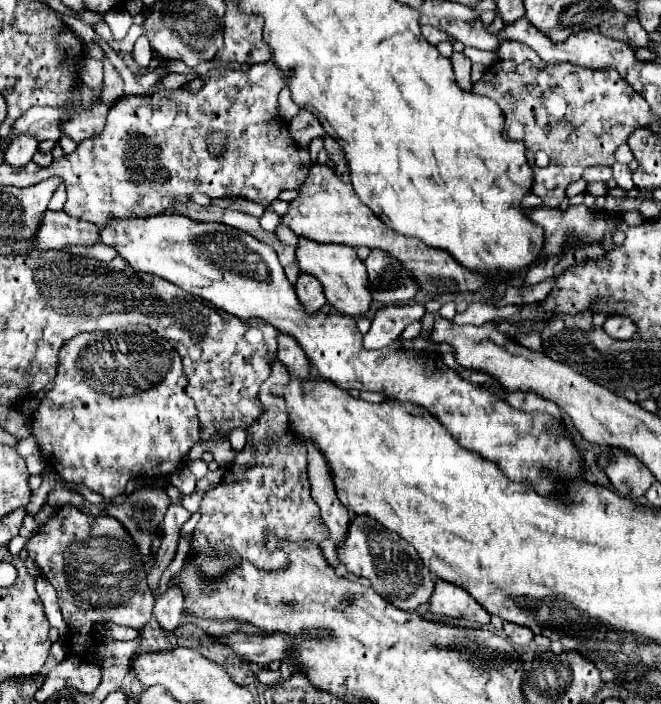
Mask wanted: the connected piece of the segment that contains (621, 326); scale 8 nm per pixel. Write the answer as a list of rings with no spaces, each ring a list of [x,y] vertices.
[[[612,315],[604,323],[604,331],[614,339],[632,339],[636,333],[636,325],[624,315]]]

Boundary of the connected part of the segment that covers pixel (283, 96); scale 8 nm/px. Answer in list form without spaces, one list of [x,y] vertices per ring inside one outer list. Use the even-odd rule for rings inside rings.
[[[284,87],[278,97],[279,114],[284,120],[290,120],[300,111],[300,107],[292,101],[291,93],[288,87]]]

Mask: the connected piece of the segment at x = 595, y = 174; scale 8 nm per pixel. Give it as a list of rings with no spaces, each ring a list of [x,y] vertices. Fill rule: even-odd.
[[[588,167],[582,175],[584,181],[604,181],[608,183],[612,179],[612,167]]]

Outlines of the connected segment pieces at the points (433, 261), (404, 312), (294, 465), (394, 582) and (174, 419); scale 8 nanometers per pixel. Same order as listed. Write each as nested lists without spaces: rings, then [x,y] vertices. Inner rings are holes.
[[[322,163],[310,165],[310,175],[300,187],[298,199],[290,203],[290,209],[282,217],[282,223],[288,225],[298,237],[306,237],[318,243],[344,243],[350,247],[366,245],[370,249],[378,247],[382,251],[388,251],[390,255],[394,255],[404,263],[404,267],[412,273],[420,289],[430,295],[454,293],[454,291],[478,291],[486,287],[488,281],[492,281],[484,273],[468,271],[464,265],[456,263],[456,259],[448,251],[426,247],[416,237],[406,237],[392,231],[390,227],[384,227],[384,223],[380,223],[380,219],[376,219],[376,215],[372,215],[372,211],[368,211],[364,203],[360,203],[354,187],[350,183],[342,183],[336,177],[334,169]]]
[[[422,303],[380,307],[372,319],[370,331],[364,335],[364,347],[366,349],[388,347],[394,339],[400,337],[406,325],[422,319],[424,313],[426,309]]]
[[[276,358],[271,364],[270,377],[259,391],[264,415],[260,415],[260,419],[248,427],[246,447],[236,455],[236,461],[228,467],[218,487],[204,493],[200,505],[202,517],[190,541],[190,559],[196,563],[196,567],[200,567],[204,577],[216,579],[226,575],[228,571],[236,569],[240,559],[248,559],[260,569],[270,569],[268,559],[278,561],[278,549],[266,549],[266,531],[272,531],[284,541],[320,543],[328,539],[320,509],[310,492],[306,445],[290,431],[290,425],[286,425],[288,415],[284,401],[271,395],[272,385],[285,385],[289,380],[286,367]],[[300,519],[306,519],[308,527],[300,527]]]
[[[354,515],[348,531],[348,539],[342,547],[336,549],[340,561],[358,577],[364,577],[372,583],[374,591],[388,599],[394,607],[404,611],[416,611],[420,605],[428,603],[434,591],[434,577],[420,561],[418,553],[396,533],[390,533],[380,523],[366,515]]]
[[[132,325],[132,327],[120,327],[120,329],[112,329],[112,331],[92,331],[92,333],[82,333],[74,339],[68,339],[68,343],[64,343],[64,347],[60,349],[58,355],[58,373],[54,379],[54,387],[50,391],[46,391],[46,395],[40,401],[40,407],[36,409],[36,413],[32,415],[32,435],[36,437],[42,457],[48,461],[48,465],[64,479],[64,481],[72,481],[72,483],[82,483],[88,489],[100,493],[104,499],[116,499],[118,495],[124,493],[126,483],[136,479],[136,477],[162,477],[162,475],[170,475],[176,469],[182,467],[186,453],[192,445],[196,445],[200,441],[200,423],[198,423],[198,415],[196,415],[196,407],[194,401],[186,395],[186,375],[182,371],[182,359],[180,355],[170,347],[170,343],[160,337],[156,331],[152,331],[146,325]]]

